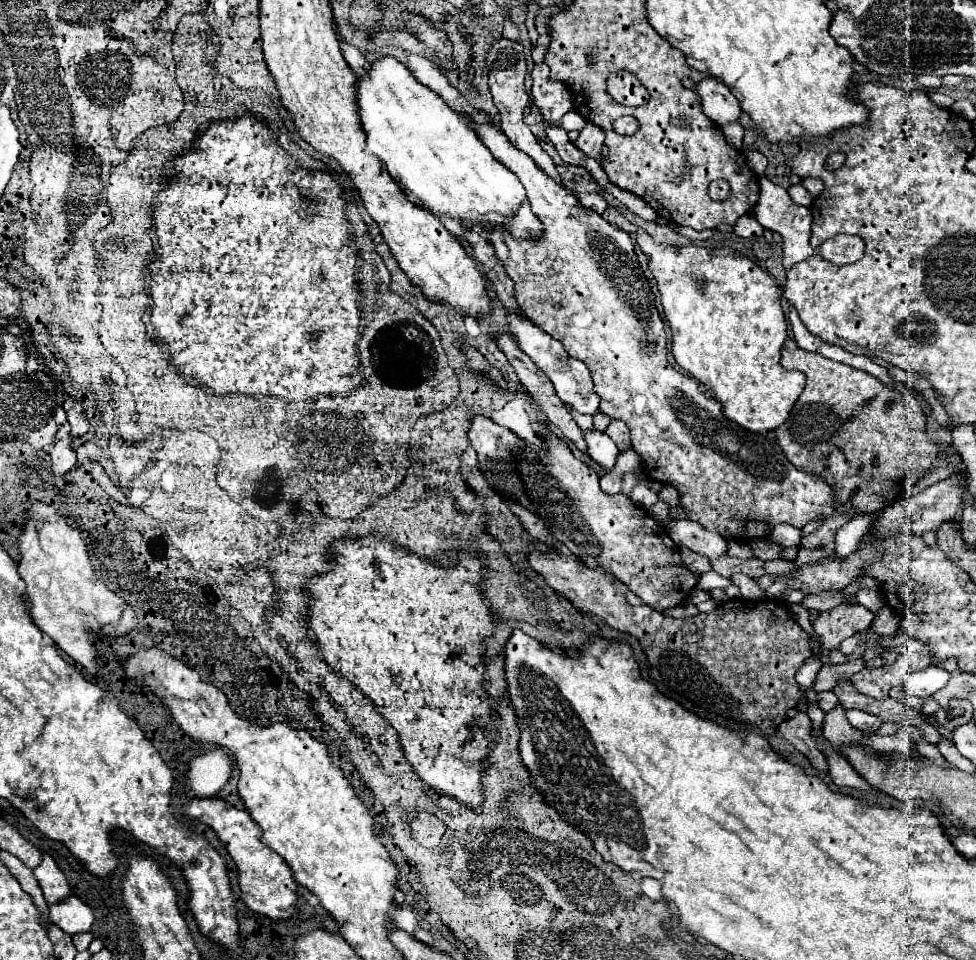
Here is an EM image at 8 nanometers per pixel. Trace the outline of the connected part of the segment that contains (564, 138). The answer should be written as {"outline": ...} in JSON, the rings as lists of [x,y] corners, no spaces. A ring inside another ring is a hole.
{"outline":[[[547,124],[545,126],[545,134],[553,142],[553,146],[557,148],[559,156],[563,158],[563,162],[573,164],[573,166],[579,166],[579,156],[569,156],[569,136],[567,136],[567,130],[565,128]]]}

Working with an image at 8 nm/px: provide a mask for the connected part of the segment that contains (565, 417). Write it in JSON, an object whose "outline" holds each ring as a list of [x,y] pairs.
{"outline":[[[495,334],[495,342],[497,342],[497,348],[507,356],[507,362],[513,366],[513,370],[515,370],[515,374],[517,374],[517,378],[519,378],[519,382],[527,388],[527,392],[535,398],[535,402],[539,404],[539,410],[547,416],[547,420],[551,422],[551,424],[555,424],[561,432],[563,432],[563,436],[567,438],[567,440],[571,440],[579,450],[583,450],[585,452],[585,440],[583,440],[583,432],[581,432],[581,428],[575,424],[575,420],[571,418],[571,414],[567,412],[567,408],[565,408],[565,404],[559,400],[559,396],[557,396],[557,392],[555,392],[555,388],[553,388],[553,384],[551,384],[551,380],[543,374],[543,372],[539,372],[537,368],[535,368],[535,364],[531,362],[531,358],[527,356],[527,354],[523,354],[519,348],[517,348],[517,344],[515,344],[515,340],[509,336],[509,334]]]}

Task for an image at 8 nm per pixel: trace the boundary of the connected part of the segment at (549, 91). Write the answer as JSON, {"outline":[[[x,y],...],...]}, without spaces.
{"outline":[[[535,64],[531,70],[533,88],[531,94],[535,104],[539,106],[545,122],[557,122],[567,112],[574,109],[573,97],[563,82],[553,82],[549,78],[549,68],[543,64]]]}

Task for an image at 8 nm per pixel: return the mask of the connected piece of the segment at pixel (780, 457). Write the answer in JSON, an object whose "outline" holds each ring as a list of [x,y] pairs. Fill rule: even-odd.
{"outline":[[[489,120],[487,124],[477,124],[477,126],[473,126],[473,130],[475,130],[477,138],[489,148],[489,152],[491,152],[497,160],[501,160],[503,166],[509,168],[509,170],[519,178],[519,182],[525,186],[527,198],[529,198],[529,202],[531,202],[531,210],[533,210],[533,214],[535,214],[535,216],[541,220],[541,224],[543,224],[541,236],[537,236],[537,238],[533,238],[533,240],[515,238],[513,234],[509,234],[509,228],[497,226],[497,224],[485,224],[485,228],[483,228],[483,234],[487,236],[489,244],[495,248],[497,260],[503,262],[505,272],[507,272],[507,274],[511,276],[511,280],[515,282],[515,298],[517,298],[517,304],[519,304],[519,308],[523,310],[523,314],[525,314],[531,322],[535,322],[535,324],[537,324],[539,328],[543,328],[547,334],[551,334],[553,338],[557,338],[559,342],[563,342],[563,346],[565,346],[565,350],[567,350],[569,356],[573,356],[573,358],[577,358],[577,360],[581,360],[581,362],[587,364],[587,368],[589,368],[589,372],[591,372],[591,378],[593,378],[593,382],[595,382],[595,392],[597,392],[599,398],[601,398],[599,412],[603,412],[603,414],[607,414],[607,416],[611,416],[611,418],[623,420],[623,422],[629,426],[633,450],[643,458],[643,462],[645,462],[645,466],[647,466],[647,468],[645,468],[645,476],[649,476],[649,478],[653,478],[653,480],[657,480],[657,482],[675,486],[675,488],[683,494],[681,504],[683,504],[685,510],[691,512],[691,520],[697,520],[697,522],[703,524],[707,530],[719,530],[721,534],[729,534],[731,538],[737,538],[739,542],[745,542],[745,540],[749,540],[749,538],[767,538],[769,532],[771,532],[771,528],[773,528],[775,524],[781,524],[781,522],[787,522],[787,524],[793,524],[793,526],[797,526],[797,528],[803,528],[807,522],[815,520],[817,516],[829,518],[831,512],[833,512],[833,492],[831,492],[831,488],[829,488],[821,478],[815,478],[813,474],[807,474],[807,472],[803,472],[803,470],[797,470],[797,468],[785,458],[785,454],[781,452],[781,448],[779,448],[777,444],[773,444],[773,442],[767,440],[767,436],[749,432],[749,430],[745,430],[745,428],[733,424],[731,420],[723,418],[721,404],[719,404],[717,400],[713,400],[713,398],[707,398],[703,392],[699,392],[699,382],[697,382],[697,380],[691,380],[689,376],[677,372],[677,370],[669,364],[669,360],[667,360],[665,324],[663,324],[663,320],[661,320],[661,316],[659,316],[659,312],[657,312],[657,308],[655,308],[655,296],[653,296],[653,292],[651,292],[651,284],[649,284],[649,280],[643,276],[643,270],[641,270],[639,260],[637,260],[637,256],[635,256],[635,246],[633,246],[629,234],[623,232],[623,230],[619,230],[617,226],[609,224],[609,222],[607,222],[601,214],[597,214],[595,210],[581,206],[577,192],[575,192],[569,184],[557,184],[555,178],[549,178],[549,174],[545,174],[545,172],[533,162],[533,158],[525,156],[521,150],[517,150],[517,148],[509,142],[509,138],[505,138],[505,132],[503,132],[493,120]]]}

